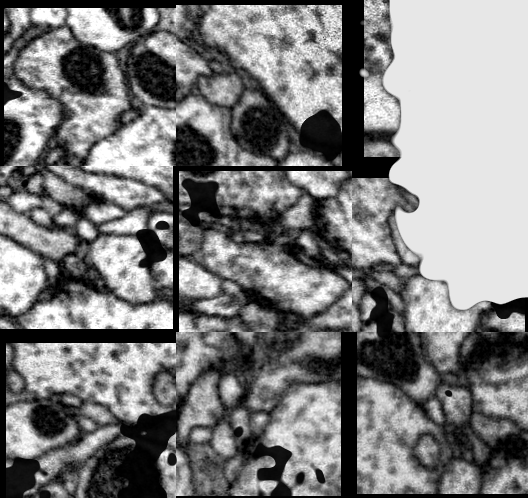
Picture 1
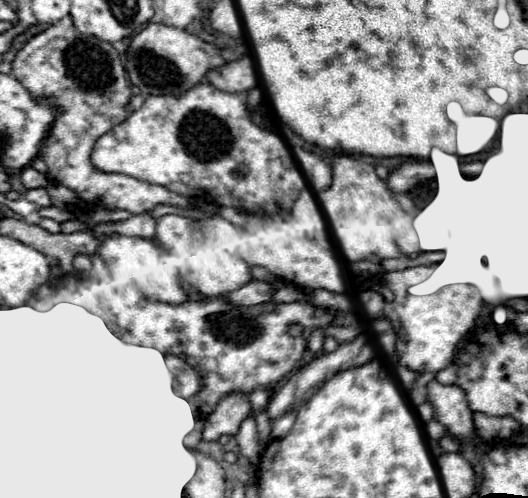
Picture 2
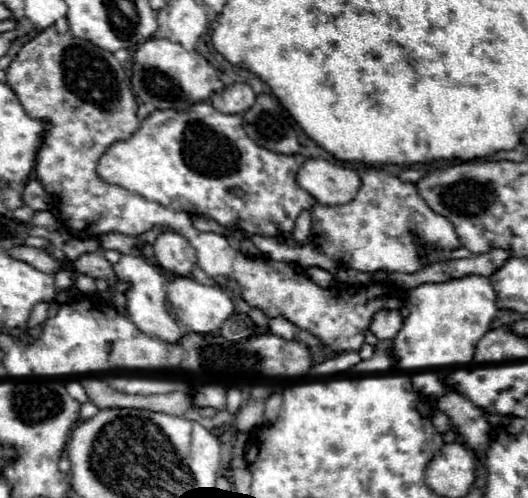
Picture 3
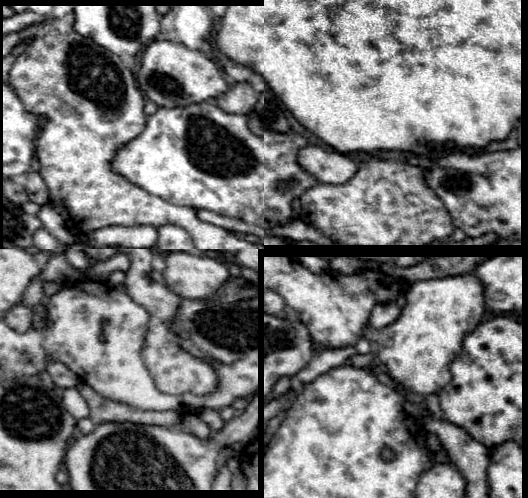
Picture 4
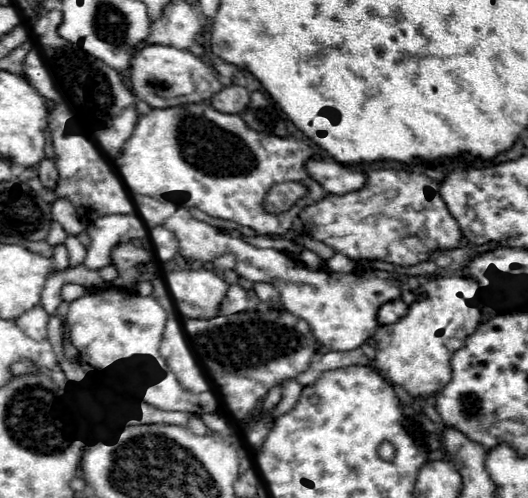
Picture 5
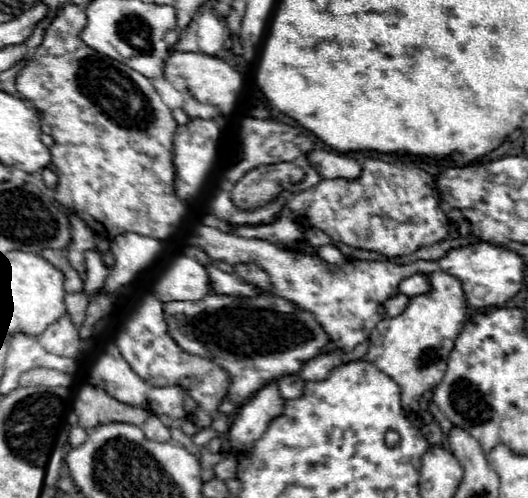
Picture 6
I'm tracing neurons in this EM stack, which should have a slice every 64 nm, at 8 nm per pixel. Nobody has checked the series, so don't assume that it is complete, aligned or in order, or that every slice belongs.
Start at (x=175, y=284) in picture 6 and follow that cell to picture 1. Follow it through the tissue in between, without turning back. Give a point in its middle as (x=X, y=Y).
(x=185, y=279)

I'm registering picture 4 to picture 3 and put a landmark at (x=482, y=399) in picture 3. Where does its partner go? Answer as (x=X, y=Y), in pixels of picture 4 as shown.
(x=476, y=421)

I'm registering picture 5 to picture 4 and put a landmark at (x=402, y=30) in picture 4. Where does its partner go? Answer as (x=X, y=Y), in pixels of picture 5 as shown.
(x=405, y=37)

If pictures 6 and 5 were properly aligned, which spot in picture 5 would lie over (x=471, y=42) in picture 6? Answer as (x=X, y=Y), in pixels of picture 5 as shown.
(x=475, y=47)

